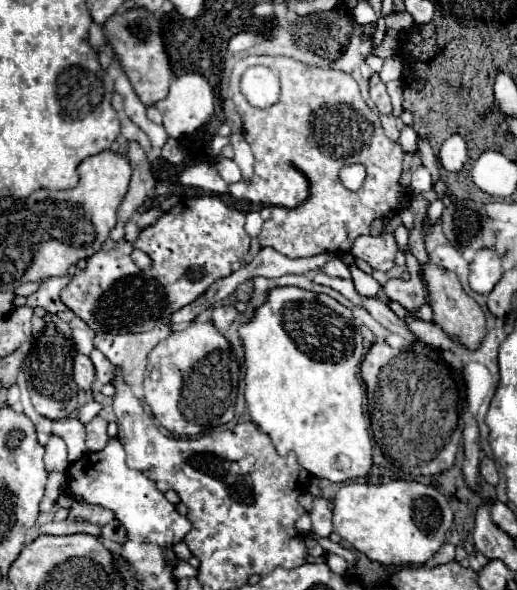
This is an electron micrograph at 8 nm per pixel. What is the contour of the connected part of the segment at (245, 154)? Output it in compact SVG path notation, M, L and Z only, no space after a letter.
M231 135L231 145L235 149L235 163L239 165L241 173L243 173L243 179L249 181L251 175L253 175L253 153L247 145L247 141L243 139L243 135Z

